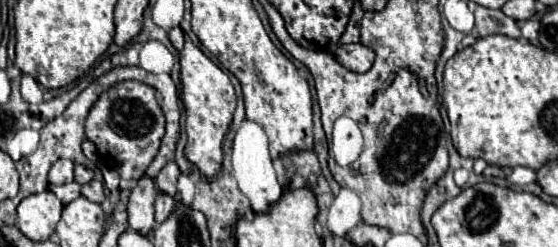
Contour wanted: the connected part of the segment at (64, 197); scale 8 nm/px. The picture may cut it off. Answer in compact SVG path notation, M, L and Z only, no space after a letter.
M69 182L69 184L63 184L63 186L49 186L49 190L51 190L63 204L73 202L73 200L81 194L81 186L79 186L77 182Z

